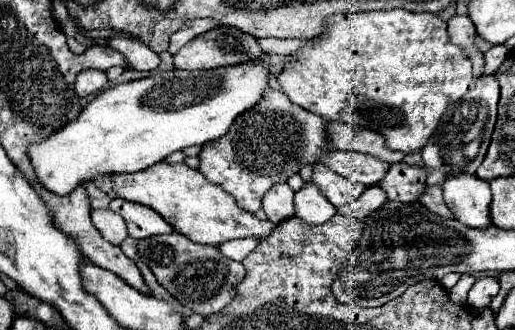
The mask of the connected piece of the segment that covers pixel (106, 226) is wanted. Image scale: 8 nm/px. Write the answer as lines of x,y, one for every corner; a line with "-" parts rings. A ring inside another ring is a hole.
110,208
92,210
92,222
98,228
98,232
112,244
120,244
128,236
124,220

